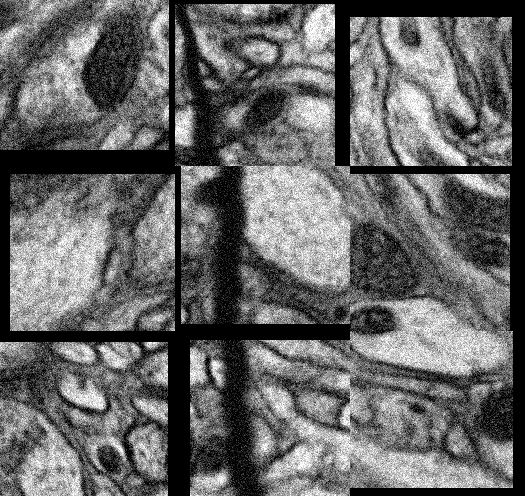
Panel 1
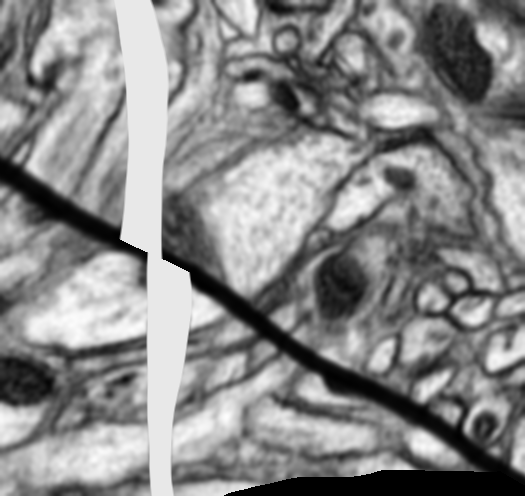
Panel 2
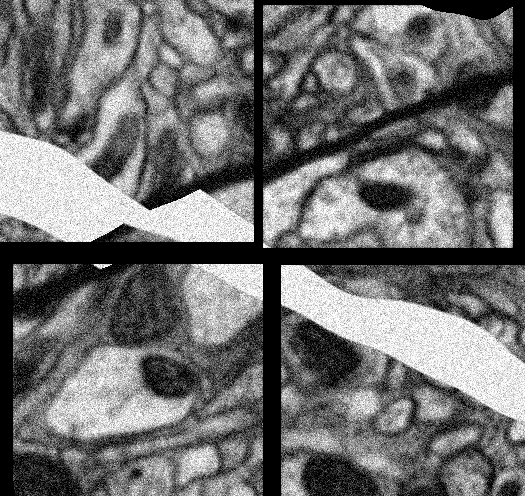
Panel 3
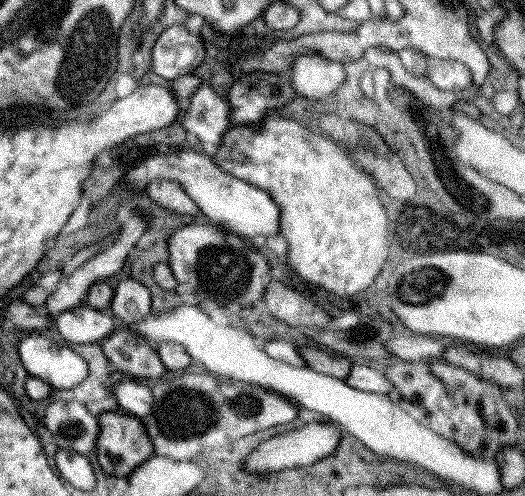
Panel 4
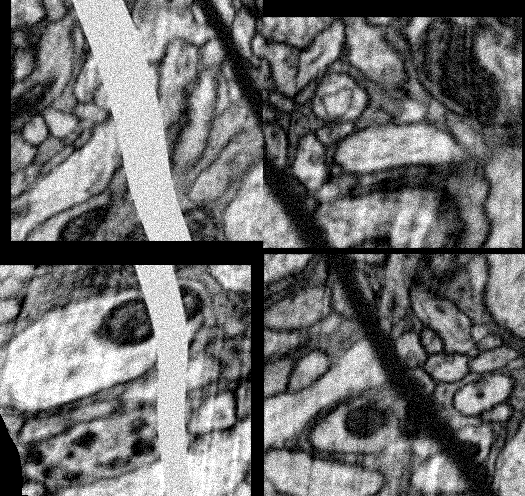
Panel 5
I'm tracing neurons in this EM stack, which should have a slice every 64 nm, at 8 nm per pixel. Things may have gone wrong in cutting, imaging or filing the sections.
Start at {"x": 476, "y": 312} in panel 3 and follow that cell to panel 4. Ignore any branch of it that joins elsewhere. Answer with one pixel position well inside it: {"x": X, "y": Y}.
{"x": 99, "y": 296}

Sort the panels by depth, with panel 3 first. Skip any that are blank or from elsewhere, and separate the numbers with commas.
3, 1, 2, 5, 4

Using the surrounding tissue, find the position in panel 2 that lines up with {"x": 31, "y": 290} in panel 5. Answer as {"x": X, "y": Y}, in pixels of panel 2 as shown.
{"x": 44, "y": 244}

